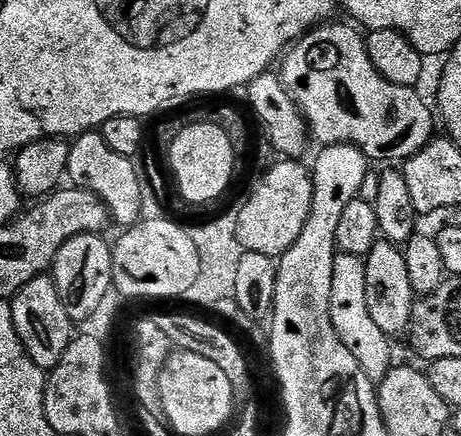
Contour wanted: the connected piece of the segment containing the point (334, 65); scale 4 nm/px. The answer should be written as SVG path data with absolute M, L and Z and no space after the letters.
M328 22L312 28L287 49L281 60L281 79L285 90L293 98L293 102L298 104L310 135L314 139L316 136L321 142L320 145L352 144L353 147L361 149L371 162L408 160L436 135L437 120L433 115L433 109L421 102L414 88L397 86L375 69L369 58L364 33L358 27L350 23L335 23Z

